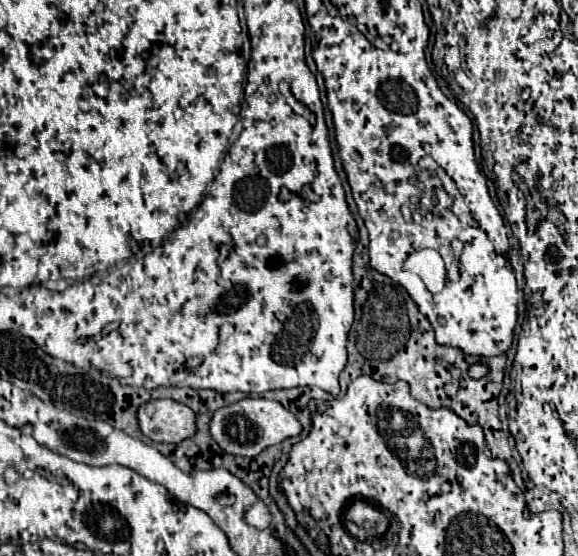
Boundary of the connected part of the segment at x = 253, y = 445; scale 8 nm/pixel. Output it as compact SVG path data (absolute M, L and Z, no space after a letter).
M263 397L241 399L233 405L215 411L211 419L211 437L217 441L217 445L231 455L243 455L243 457L257 457L263 449L277 445L289 437L297 437L301 431L303 427L291 411L287 411L279 401Z

